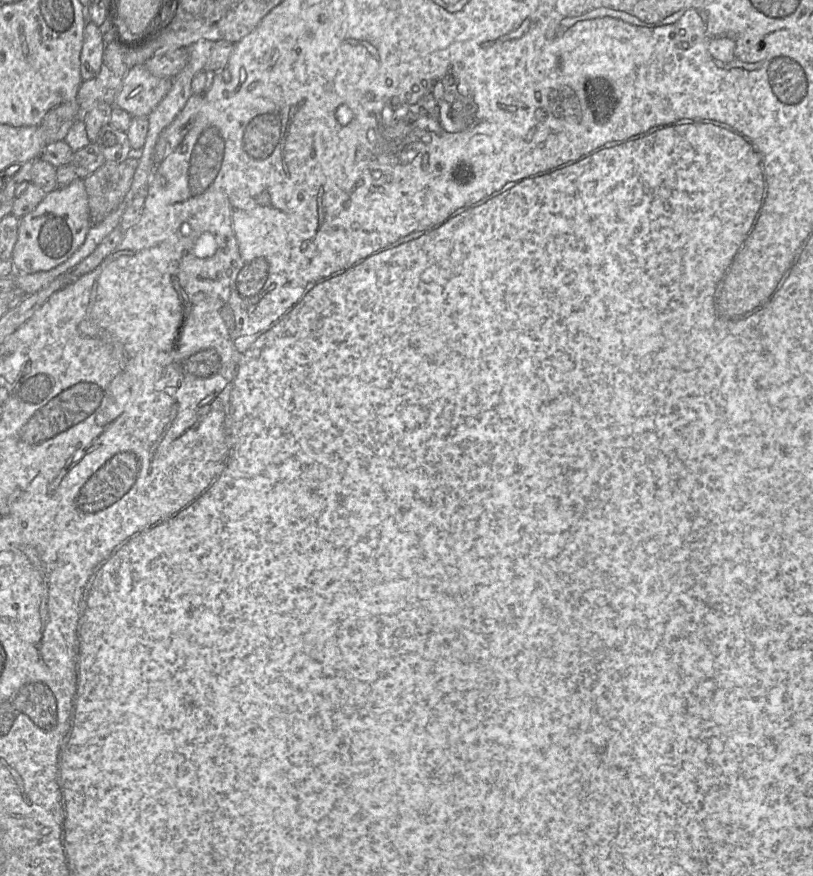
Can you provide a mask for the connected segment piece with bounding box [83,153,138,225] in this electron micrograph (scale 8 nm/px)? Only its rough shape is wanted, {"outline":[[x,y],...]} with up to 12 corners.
{"outline":[[138,155],[104,163],[84,180],[91,225],[129,191]]}

